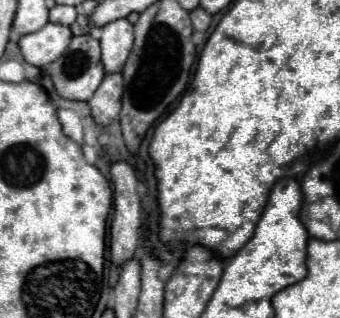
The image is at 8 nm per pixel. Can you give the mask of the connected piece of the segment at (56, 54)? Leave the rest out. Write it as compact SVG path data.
M48 22L42 30L22 36L18 44L28 64L44 68L62 56L70 40L72 40L72 32L68 26Z

